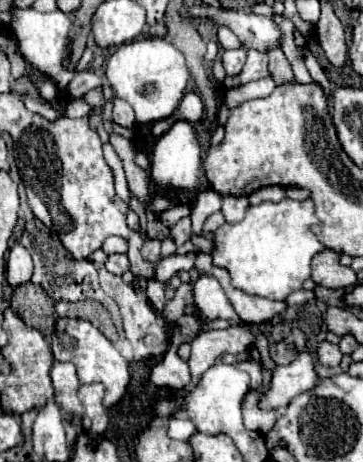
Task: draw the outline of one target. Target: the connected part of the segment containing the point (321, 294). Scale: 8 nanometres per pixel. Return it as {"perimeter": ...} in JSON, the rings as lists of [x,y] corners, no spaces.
{"perimeter":[[[316,287],[316,297],[322,299],[326,305],[338,305],[338,303],[344,303],[342,297],[346,293],[346,289],[326,289],[326,287]]]}

